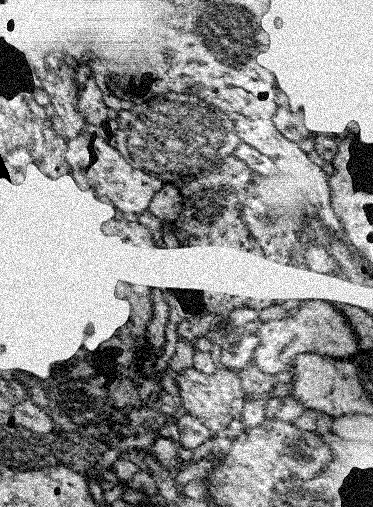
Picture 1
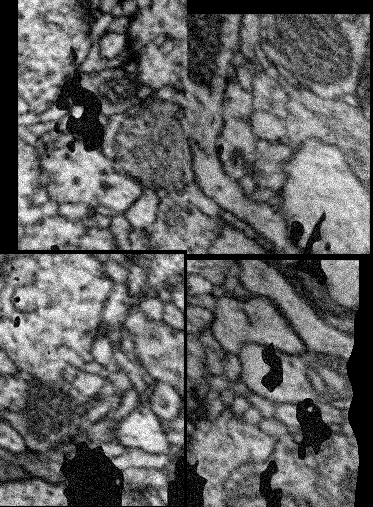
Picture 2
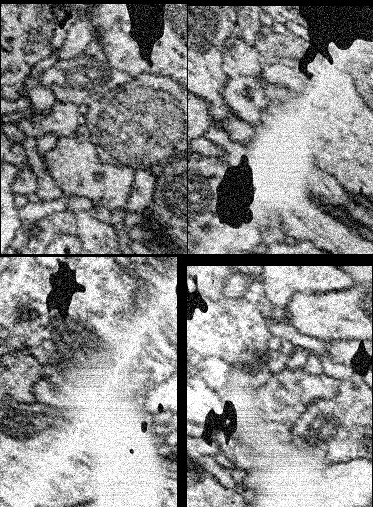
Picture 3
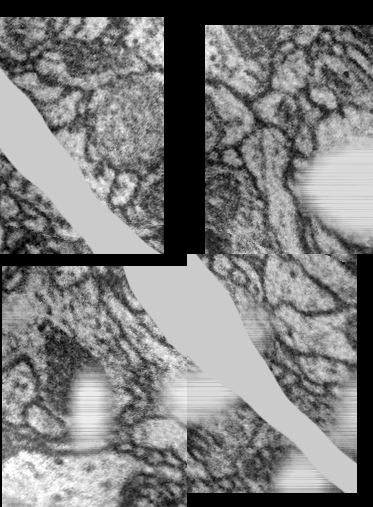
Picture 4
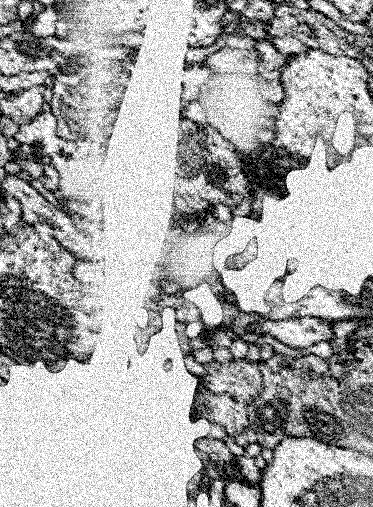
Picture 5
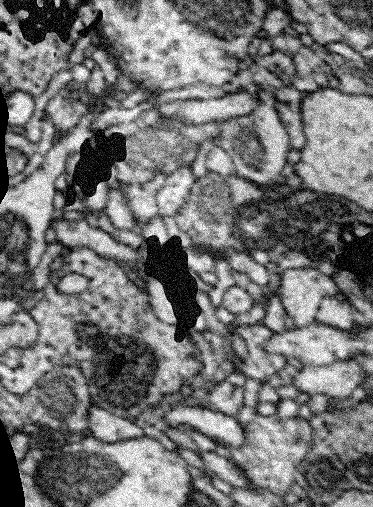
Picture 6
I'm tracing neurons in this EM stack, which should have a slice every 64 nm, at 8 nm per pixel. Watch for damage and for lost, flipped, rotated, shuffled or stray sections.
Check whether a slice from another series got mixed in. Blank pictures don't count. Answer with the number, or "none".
none

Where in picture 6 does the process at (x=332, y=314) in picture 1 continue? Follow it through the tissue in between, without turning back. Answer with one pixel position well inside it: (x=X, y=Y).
(x=303, y=290)

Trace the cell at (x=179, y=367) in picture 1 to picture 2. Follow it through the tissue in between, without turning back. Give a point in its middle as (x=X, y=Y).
(x=153, y=307)

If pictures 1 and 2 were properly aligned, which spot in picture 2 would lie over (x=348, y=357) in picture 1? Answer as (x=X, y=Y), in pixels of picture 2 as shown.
(x=300, y=360)

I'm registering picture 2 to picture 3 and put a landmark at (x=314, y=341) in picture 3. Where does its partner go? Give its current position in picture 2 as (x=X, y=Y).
(x=252, y=394)

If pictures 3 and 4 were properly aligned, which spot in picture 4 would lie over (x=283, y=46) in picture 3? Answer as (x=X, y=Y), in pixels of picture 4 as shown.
(x=333, y=70)

